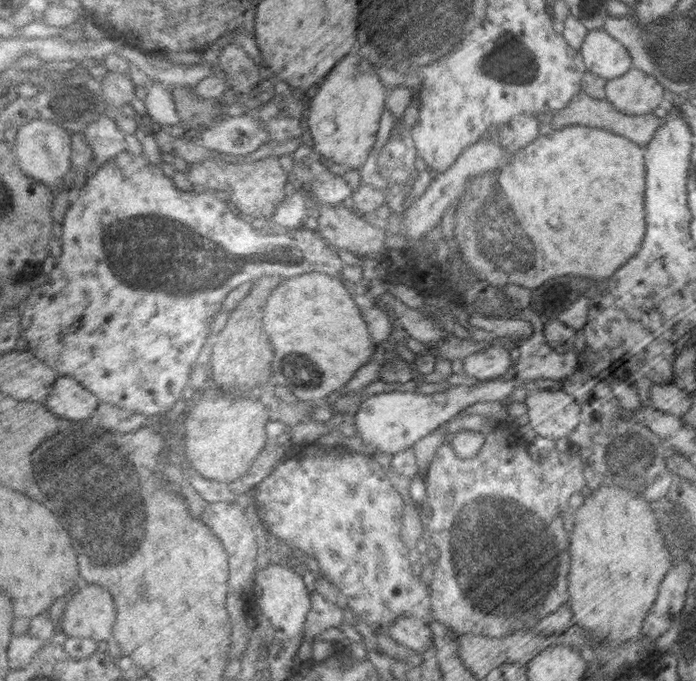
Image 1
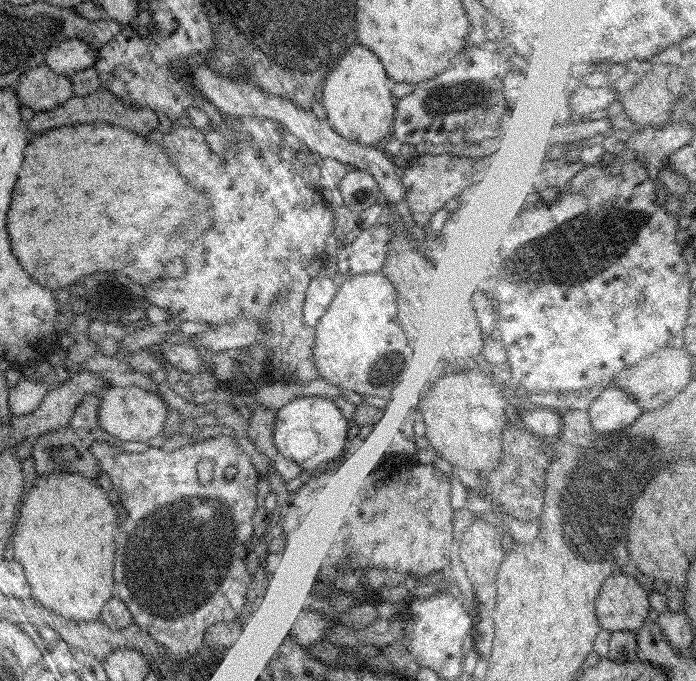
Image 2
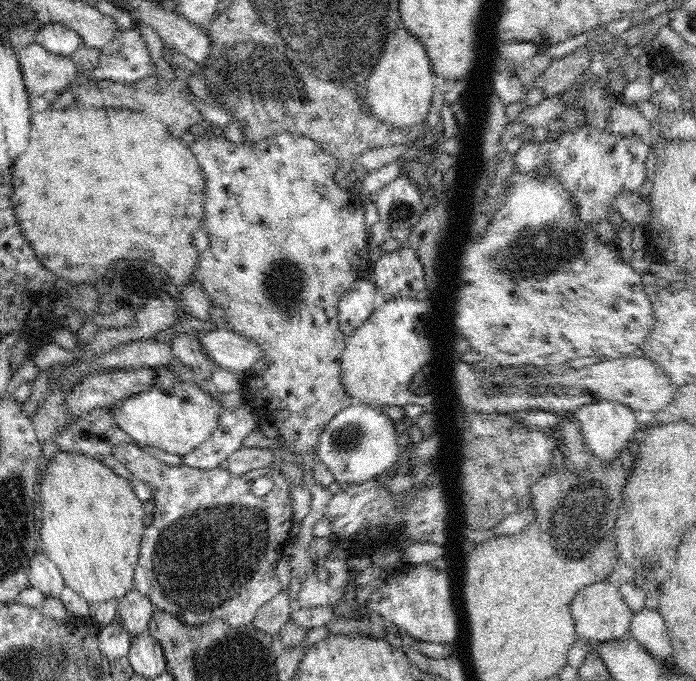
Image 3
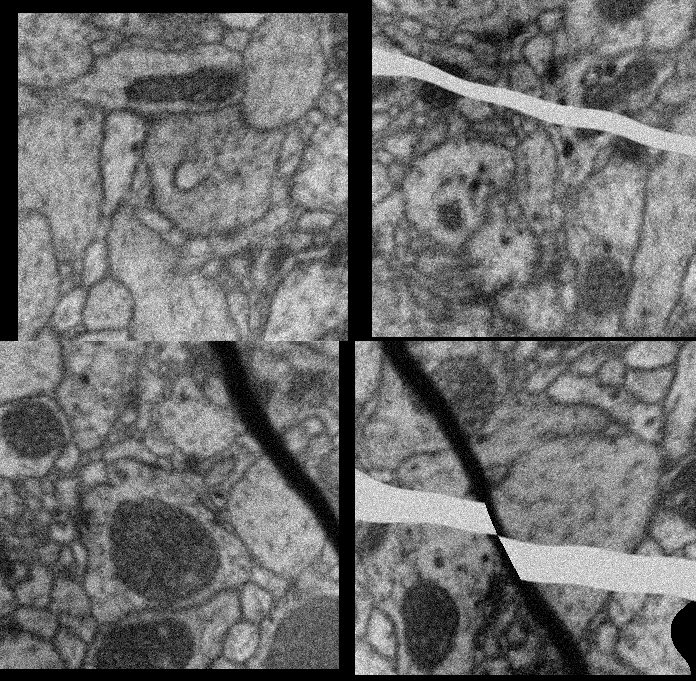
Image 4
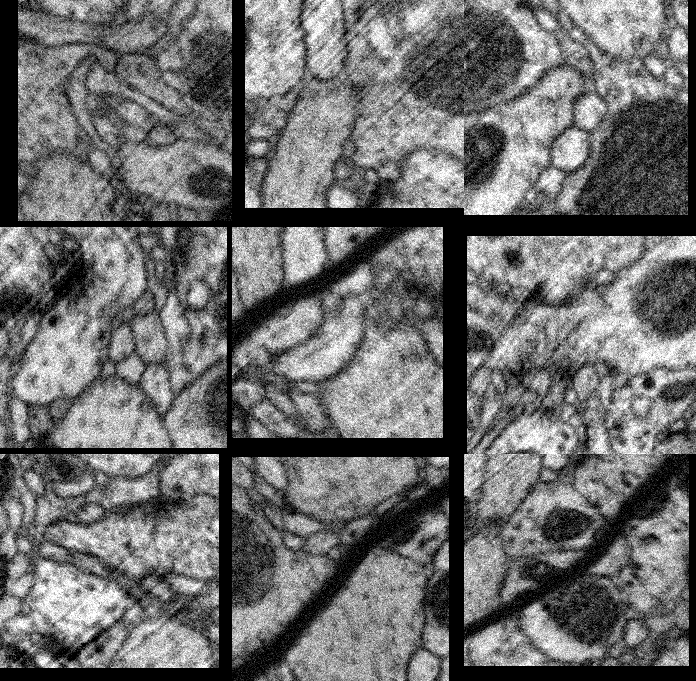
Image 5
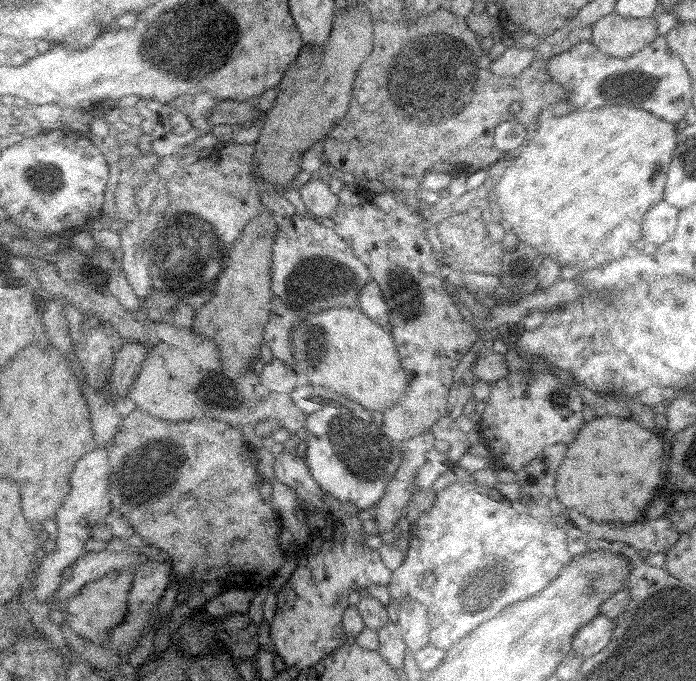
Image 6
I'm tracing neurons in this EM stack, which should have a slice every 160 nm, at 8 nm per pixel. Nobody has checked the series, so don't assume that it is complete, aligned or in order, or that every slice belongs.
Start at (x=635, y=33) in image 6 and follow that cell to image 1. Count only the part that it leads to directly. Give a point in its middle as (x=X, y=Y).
(x=637, y=94)

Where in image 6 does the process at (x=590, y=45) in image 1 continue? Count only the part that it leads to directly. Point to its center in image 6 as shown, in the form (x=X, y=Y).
(x=640, y=2)

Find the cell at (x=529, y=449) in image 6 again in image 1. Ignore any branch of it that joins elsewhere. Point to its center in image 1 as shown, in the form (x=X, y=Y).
(x=554, y=414)

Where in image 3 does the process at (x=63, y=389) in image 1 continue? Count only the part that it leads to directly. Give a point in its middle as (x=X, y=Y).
(x=607, y=423)

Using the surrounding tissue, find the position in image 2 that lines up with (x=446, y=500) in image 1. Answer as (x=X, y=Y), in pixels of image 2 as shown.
(x=236, y=503)

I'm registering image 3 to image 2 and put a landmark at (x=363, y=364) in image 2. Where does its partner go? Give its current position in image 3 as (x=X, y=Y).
(x=404, y=375)

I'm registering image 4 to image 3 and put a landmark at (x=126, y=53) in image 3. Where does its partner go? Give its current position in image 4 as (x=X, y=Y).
(x=573, y=378)

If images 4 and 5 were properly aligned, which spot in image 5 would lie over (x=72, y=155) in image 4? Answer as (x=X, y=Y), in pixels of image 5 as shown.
(x=259, y=232)

